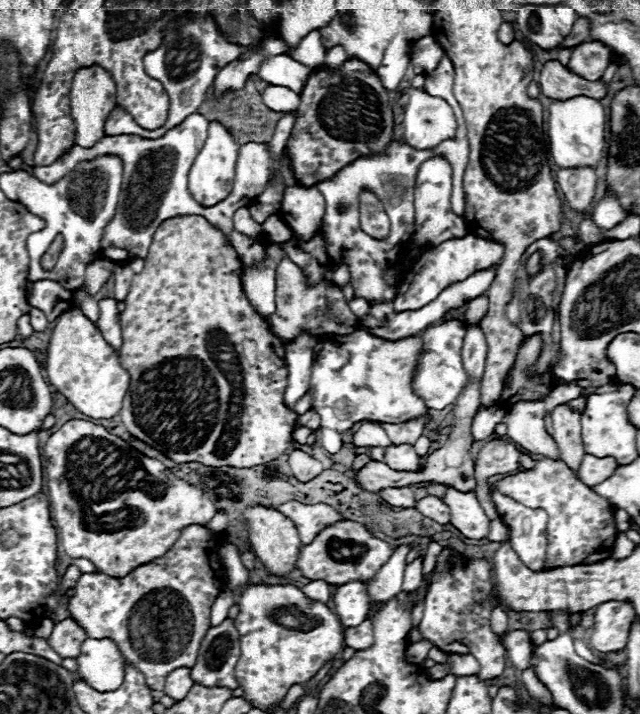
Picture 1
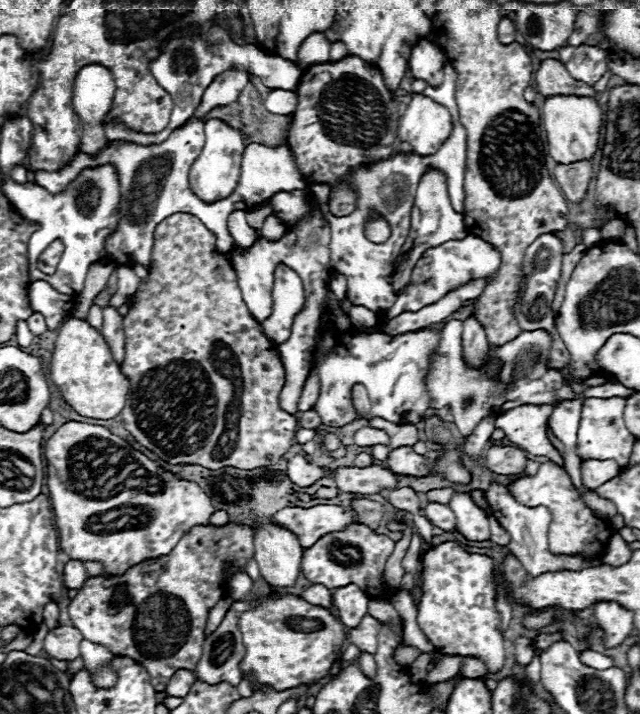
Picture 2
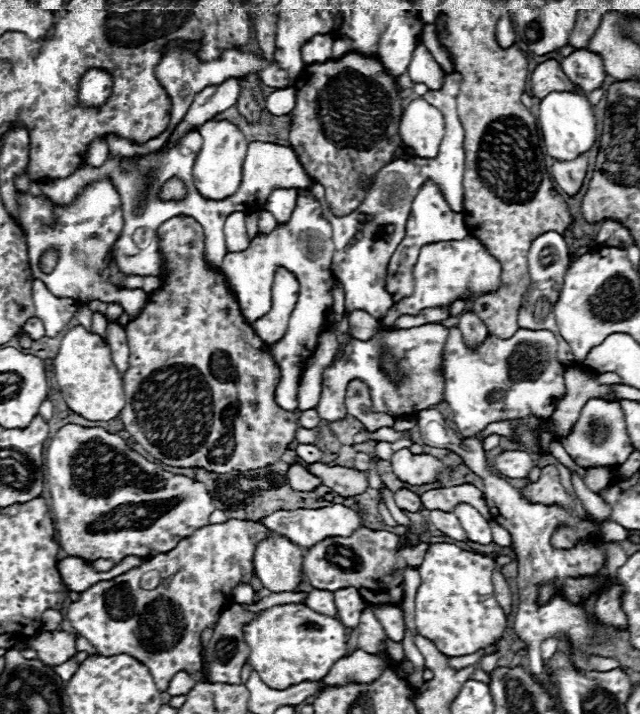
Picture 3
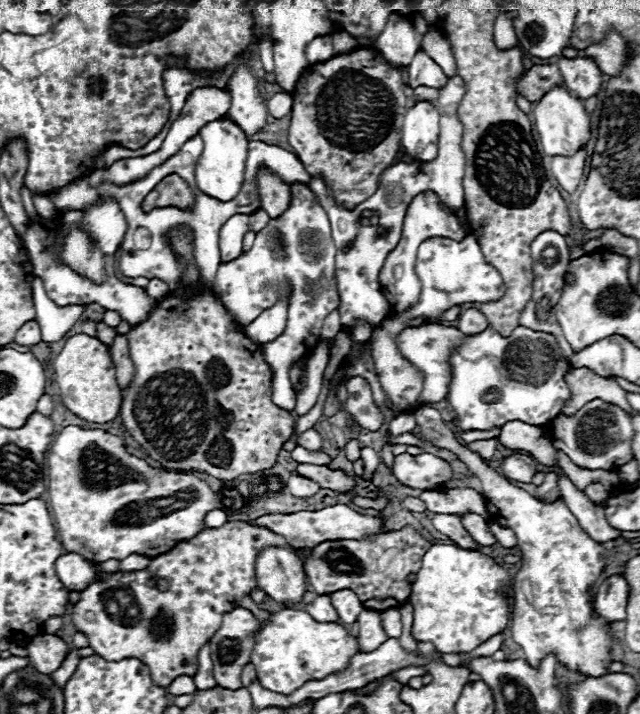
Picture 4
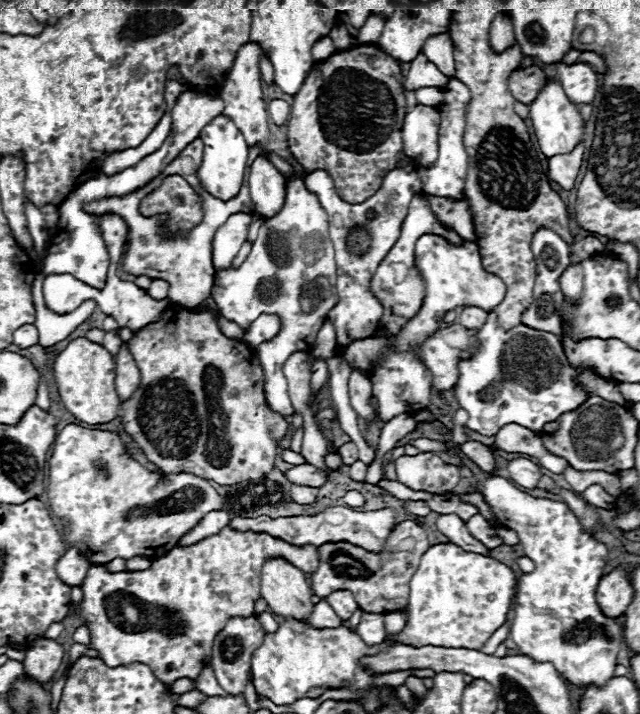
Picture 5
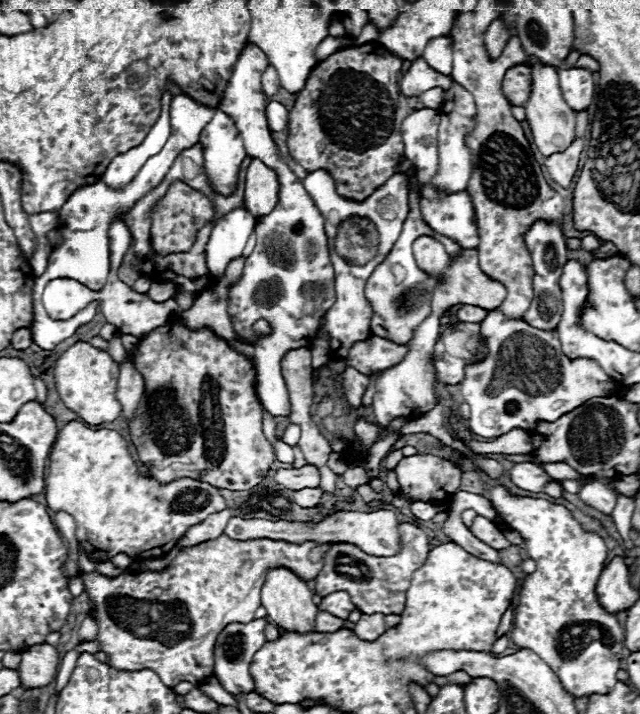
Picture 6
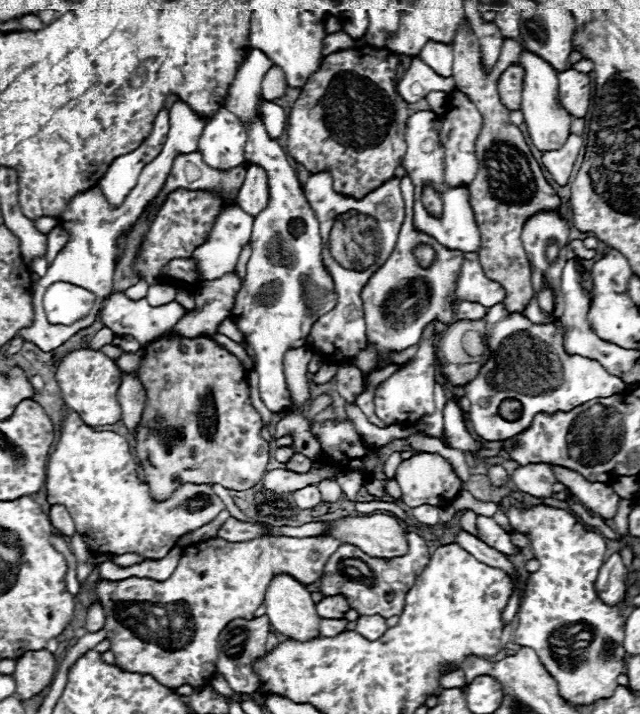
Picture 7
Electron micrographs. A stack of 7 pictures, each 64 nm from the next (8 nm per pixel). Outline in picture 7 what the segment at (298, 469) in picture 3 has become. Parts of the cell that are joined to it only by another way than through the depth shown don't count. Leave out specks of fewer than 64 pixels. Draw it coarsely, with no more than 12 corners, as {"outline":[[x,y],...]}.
{"outline":[[316,486],[294,492],[300,510],[316,508],[322,498]]}

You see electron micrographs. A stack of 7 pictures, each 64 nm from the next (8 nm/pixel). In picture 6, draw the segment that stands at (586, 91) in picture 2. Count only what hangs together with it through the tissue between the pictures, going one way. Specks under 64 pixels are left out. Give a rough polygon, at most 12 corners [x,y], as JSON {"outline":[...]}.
{"outline":[[522,64],[504,76],[502,92],[512,106],[530,96],[530,68]]}

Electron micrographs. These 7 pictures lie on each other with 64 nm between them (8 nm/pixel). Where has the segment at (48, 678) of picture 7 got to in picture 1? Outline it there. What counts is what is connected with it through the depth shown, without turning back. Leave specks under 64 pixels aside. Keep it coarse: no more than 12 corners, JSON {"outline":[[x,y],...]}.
{"outline":[[72,620],[58,622],[48,636],[50,648],[74,658],[86,632]]}

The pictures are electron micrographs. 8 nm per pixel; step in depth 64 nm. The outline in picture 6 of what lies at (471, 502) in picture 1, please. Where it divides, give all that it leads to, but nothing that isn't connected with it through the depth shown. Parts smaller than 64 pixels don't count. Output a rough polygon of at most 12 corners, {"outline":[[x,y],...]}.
{"outline":[[476,516],[470,530],[494,550],[510,546],[502,528]]}

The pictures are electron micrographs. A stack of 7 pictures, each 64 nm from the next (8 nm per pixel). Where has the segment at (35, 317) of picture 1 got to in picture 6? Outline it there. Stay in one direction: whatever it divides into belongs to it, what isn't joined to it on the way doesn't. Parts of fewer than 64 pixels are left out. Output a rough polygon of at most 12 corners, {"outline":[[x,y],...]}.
{"outline":[[28,328],[14,332],[12,342],[16,350],[24,350],[32,344]]}

